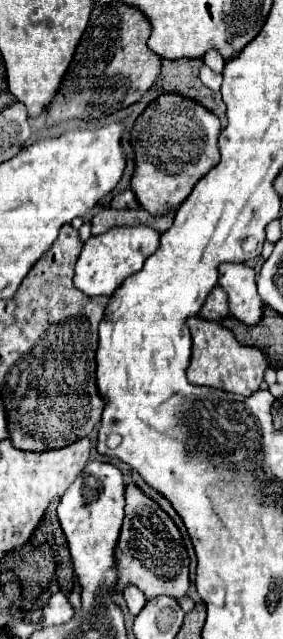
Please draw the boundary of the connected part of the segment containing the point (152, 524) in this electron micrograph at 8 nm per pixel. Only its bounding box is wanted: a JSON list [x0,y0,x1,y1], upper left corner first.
[118,483,190,599]

